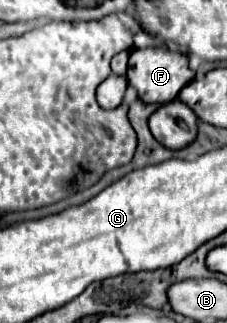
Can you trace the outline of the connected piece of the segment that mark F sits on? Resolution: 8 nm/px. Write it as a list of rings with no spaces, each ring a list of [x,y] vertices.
[[[167,47],[165,49],[133,49],[129,57],[129,85],[137,91],[137,97],[143,103],[157,103],[165,105],[171,99],[177,97],[179,89],[187,85],[195,73],[187,67],[187,55],[181,53],[171,53]]]

